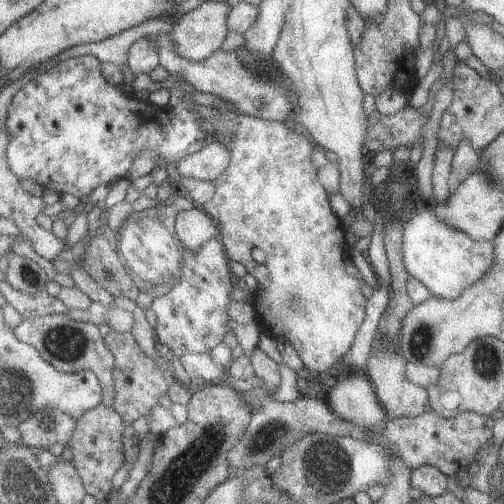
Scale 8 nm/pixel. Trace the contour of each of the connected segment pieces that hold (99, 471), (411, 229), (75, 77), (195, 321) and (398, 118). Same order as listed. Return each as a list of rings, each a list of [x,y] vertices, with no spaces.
[[[100,403],[77,418],[72,438],[68,441],[73,456],[71,463],[82,476],[85,492],[92,495],[97,503],[106,500],[112,491],[112,478],[124,462],[124,427],[122,417],[111,406]]]
[[[427,203],[426,212],[417,212],[414,217],[405,215],[401,253],[405,269],[411,277],[420,281],[433,295],[455,299],[465,288],[480,280],[495,259],[492,241],[475,241],[441,221]]]
[[[80,55],[60,61],[56,66],[45,70],[42,74],[36,76],[34,80],[25,84],[17,94],[15,94],[14,98],[12,98],[12,102],[9,102],[5,126],[11,134],[11,142],[7,148],[7,162],[10,164],[11,170],[19,175],[21,180],[32,178],[32,180],[36,180],[43,189],[52,188],[52,190],[56,190],[56,192],[60,192],[60,194],[63,192],[70,193],[80,198],[81,196],[92,193],[93,190],[98,188],[101,184],[107,184],[112,182],[112,180],[117,182],[125,178],[125,174],[132,166],[134,158],[142,151],[154,151],[158,153],[159,161],[157,166],[164,166],[166,168],[170,163],[176,165],[179,160],[182,160],[189,154],[198,152],[205,146],[204,140],[207,134],[201,129],[199,123],[201,121],[201,115],[197,111],[191,110],[190,105],[186,106],[186,103],[194,103],[192,96],[185,95],[174,107],[169,105],[157,107],[149,100],[137,99],[133,94],[125,92],[125,90],[122,90],[121,85],[113,86],[106,82],[100,71],[100,66],[102,66],[102,63],[96,60],[94,55]]]
[[[218,236],[207,240],[195,253],[183,246],[183,263],[178,282],[166,294],[152,301],[156,314],[155,336],[159,344],[166,344],[170,354],[180,358],[184,353],[209,353],[223,342],[230,318],[226,305],[232,301],[232,280],[229,258]]]
[[[406,105],[394,115],[383,115],[378,112],[370,114],[364,139],[366,151],[374,155],[383,150],[393,152],[398,147],[409,148],[417,140],[424,143],[421,131],[430,116],[422,116],[420,112],[420,108]]]

